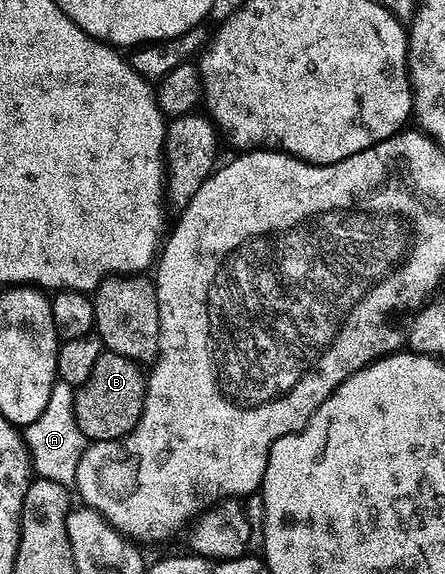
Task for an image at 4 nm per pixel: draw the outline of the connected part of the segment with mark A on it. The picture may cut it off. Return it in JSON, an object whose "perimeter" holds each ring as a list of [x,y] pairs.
{"perimeter":[[[57,383],[51,390],[51,399],[43,409],[43,414],[35,422],[24,425],[23,439],[29,449],[29,459],[34,473],[42,480],[59,482],[66,486],[76,485],[79,460],[83,458],[87,441],[75,422],[73,413],[73,394],[71,384]]]}

